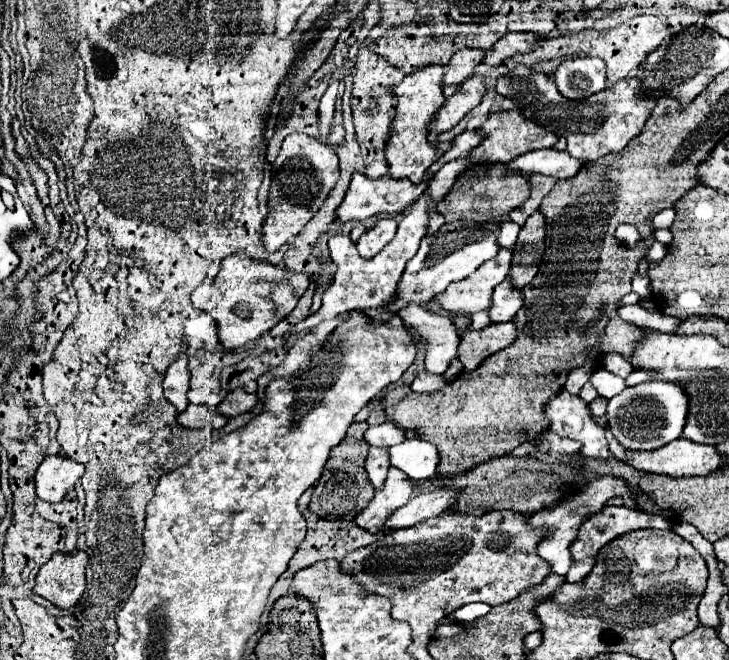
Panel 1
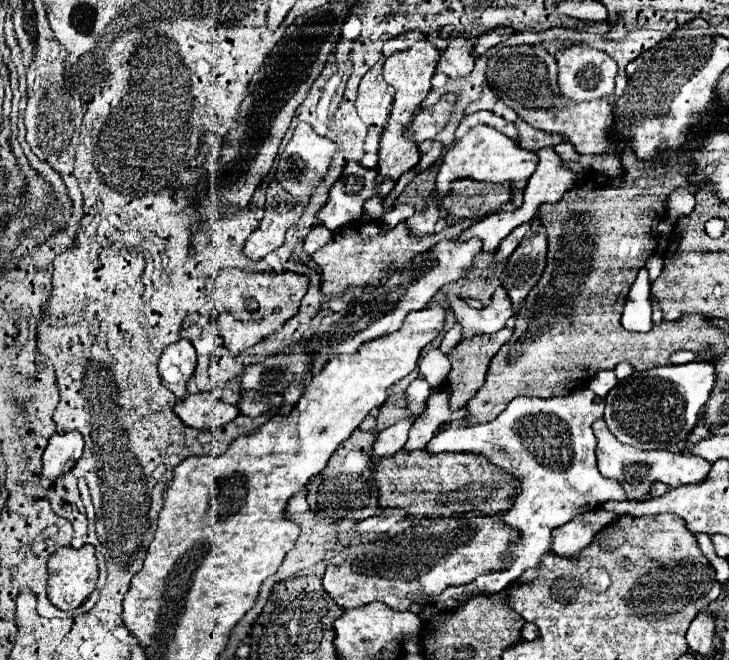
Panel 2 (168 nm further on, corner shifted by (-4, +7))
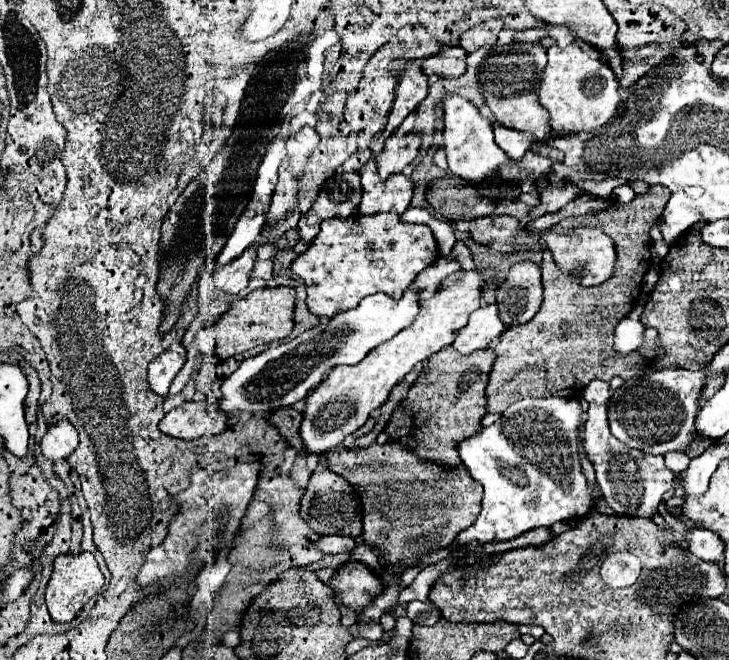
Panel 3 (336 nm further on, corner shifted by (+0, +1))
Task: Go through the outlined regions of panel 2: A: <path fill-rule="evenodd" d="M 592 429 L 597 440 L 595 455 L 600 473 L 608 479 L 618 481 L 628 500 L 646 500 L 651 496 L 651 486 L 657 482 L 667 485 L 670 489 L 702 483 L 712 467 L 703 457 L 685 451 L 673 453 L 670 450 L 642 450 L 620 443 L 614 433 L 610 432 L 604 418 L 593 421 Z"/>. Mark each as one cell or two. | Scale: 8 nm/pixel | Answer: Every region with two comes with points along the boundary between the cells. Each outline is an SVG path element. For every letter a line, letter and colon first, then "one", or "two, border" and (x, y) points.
A: one

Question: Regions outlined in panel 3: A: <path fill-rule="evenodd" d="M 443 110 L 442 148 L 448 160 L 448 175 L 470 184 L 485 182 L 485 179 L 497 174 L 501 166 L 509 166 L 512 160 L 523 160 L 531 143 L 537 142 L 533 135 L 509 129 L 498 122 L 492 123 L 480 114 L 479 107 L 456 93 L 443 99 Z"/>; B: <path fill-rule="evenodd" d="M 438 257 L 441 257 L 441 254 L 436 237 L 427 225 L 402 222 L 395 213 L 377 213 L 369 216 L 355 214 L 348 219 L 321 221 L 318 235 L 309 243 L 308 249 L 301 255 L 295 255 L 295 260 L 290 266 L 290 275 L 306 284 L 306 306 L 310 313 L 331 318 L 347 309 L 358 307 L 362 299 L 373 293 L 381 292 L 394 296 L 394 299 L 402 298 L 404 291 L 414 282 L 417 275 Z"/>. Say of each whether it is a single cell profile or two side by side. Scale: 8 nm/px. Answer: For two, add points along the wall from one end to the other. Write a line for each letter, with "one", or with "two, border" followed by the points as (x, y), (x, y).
A: two, border (491, 122), (495, 142), (513, 159)
B: one

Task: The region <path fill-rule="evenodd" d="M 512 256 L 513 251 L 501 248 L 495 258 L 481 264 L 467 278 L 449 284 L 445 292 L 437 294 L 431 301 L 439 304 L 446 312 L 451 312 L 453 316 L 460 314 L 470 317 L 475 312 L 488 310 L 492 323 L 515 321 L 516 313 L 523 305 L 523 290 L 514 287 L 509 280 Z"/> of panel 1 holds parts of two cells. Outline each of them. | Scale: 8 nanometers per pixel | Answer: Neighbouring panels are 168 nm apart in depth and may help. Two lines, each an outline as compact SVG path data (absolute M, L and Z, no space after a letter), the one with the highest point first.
M501 248L492 260L461 281L449 284L445 292L434 296L431 301L439 304L446 312L469 316L475 312L489 310L495 286L509 279L513 251Z
M506 279L494 287L491 308L488 310L492 323L515 321L516 313L523 305L523 290L514 287Z

